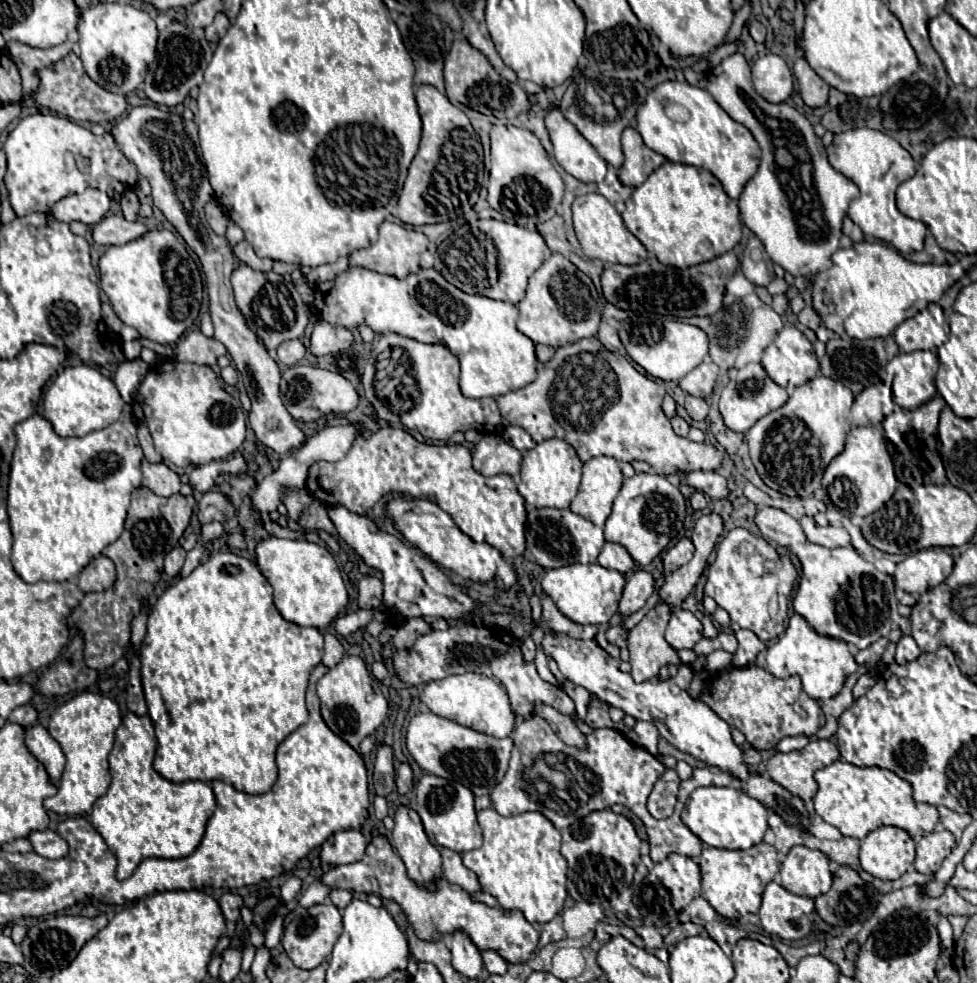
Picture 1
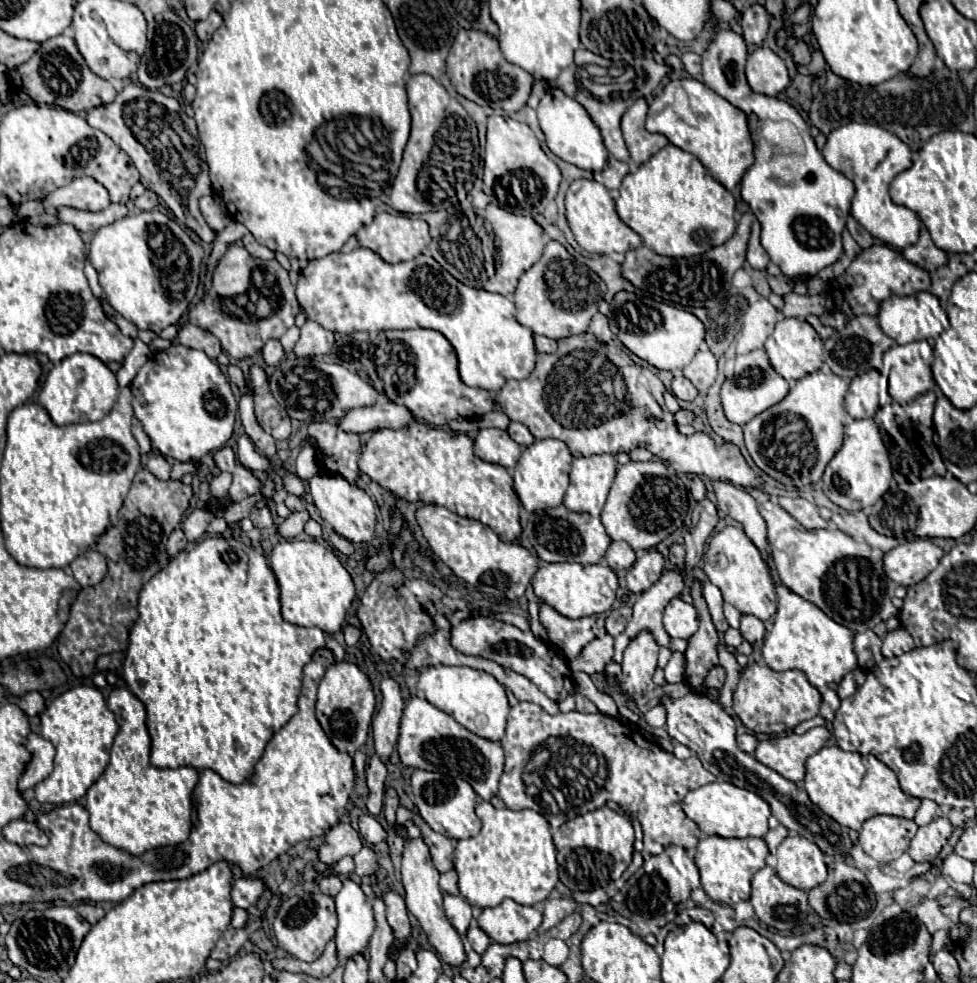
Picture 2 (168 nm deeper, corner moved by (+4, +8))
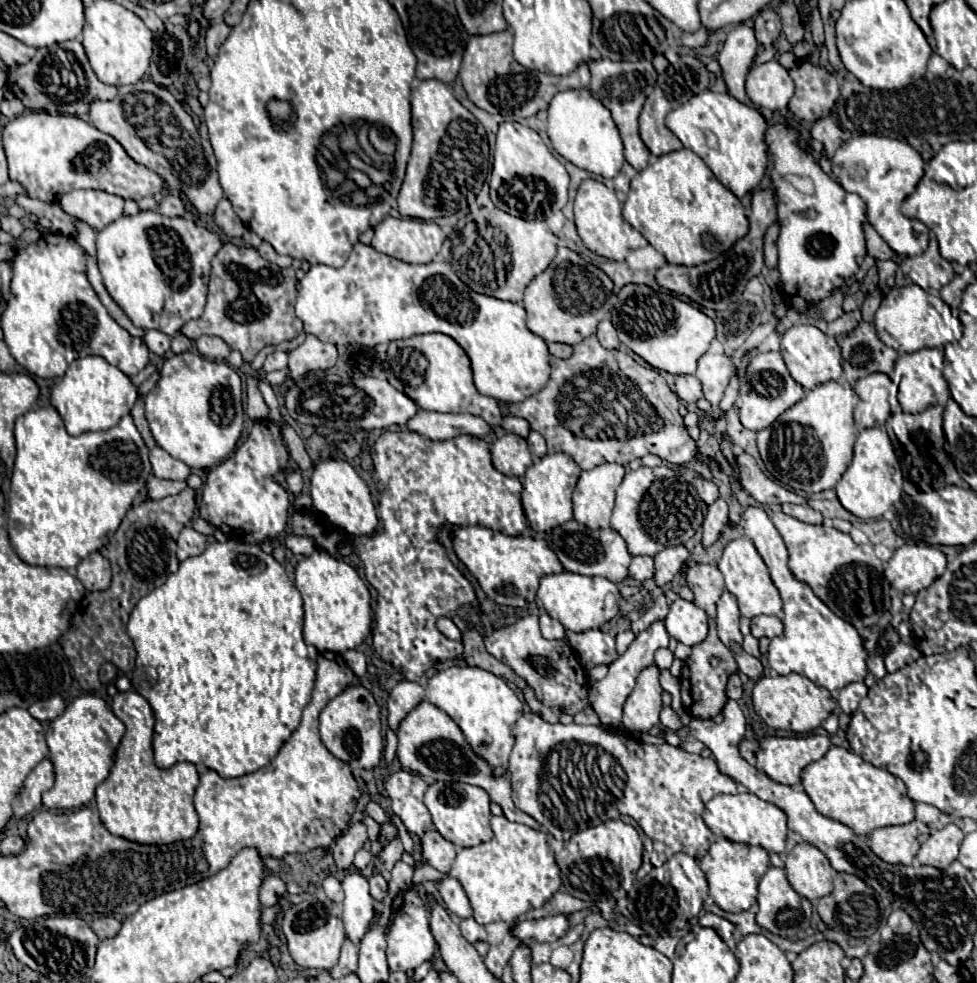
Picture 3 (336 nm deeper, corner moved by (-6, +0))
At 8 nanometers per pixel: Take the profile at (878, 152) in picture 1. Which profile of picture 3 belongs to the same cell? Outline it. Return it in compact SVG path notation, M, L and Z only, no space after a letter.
M865 134L843 142L833 156L833 174L837 176L839 184L847 192L859 194L865 200L869 224L889 244L889 248L901 256L917 256L925 252L929 244L927 226L899 212L901 202L915 190L917 182L921 180L924 165L919 152L909 144L875 134Z

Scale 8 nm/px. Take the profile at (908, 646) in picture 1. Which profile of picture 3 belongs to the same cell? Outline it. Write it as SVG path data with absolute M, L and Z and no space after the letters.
M897 642L891 652L887 652L885 656L885 666L887 666L887 672L895 672L903 666L910 665L915 662L917 658L921 656L919 648L911 646L911 644L903 644L903 642Z

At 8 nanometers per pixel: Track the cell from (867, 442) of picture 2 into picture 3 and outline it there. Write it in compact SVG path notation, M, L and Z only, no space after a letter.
M865 428L859 432L857 442L855 442L855 454L841 476L837 484L837 498L843 504L845 510L855 514L857 518L869 520L869 518L879 518L883 516L895 502L901 498L901 486L903 486L903 474L899 460L893 452L891 440L883 428Z

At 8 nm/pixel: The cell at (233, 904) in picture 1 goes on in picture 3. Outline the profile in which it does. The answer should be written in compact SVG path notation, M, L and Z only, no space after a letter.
M267 876L259 890L259 902L263 908L269 908L269 906L275 906L283 894L285 894L283 880L277 876Z

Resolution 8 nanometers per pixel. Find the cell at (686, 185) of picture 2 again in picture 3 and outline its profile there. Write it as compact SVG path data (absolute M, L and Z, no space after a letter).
M687 148L663 154L645 170L637 172L623 206L623 218L639 230L669 264L683 266L697 266L717 258L749 230L737 196L733 196L733 192L713 176L707 164Z

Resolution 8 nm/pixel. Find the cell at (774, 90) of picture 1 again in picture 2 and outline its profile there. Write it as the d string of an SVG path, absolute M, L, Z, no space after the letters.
M757 48L749 54L745 74L751 90L763 96L777 96L789 84L785 64L771 48Z

